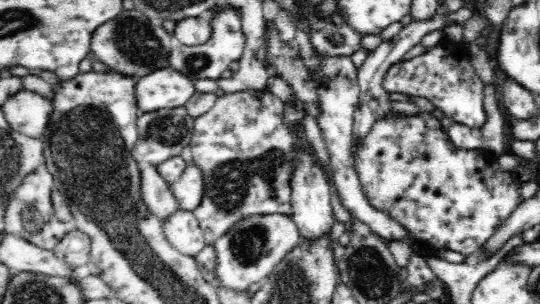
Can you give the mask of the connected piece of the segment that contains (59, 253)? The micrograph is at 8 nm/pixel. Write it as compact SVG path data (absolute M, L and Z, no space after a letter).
M70 229L54 247L53 252L58 259L64 260L68 265L87 265L91 249L91 239L86 233Z

